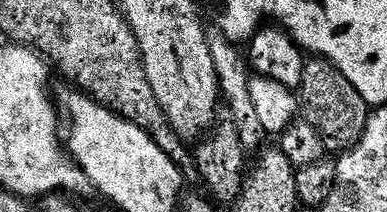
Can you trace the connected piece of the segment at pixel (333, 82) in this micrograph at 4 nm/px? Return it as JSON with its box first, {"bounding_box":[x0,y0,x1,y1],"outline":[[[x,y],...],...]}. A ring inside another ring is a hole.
{"bounding_box":[296,57,368,151],"outline":[[[307,57],[302,79],[296,90],[300,95],[300,110],[305,121],[310,122],[316,132],[320,132],[323,151],[351,150],[357,144],[364,132],[368,107],[360,92],[356,92],[352,84],[348,84],[348,76],[344,76],[340,68],[336,68],[327,58]]]}

